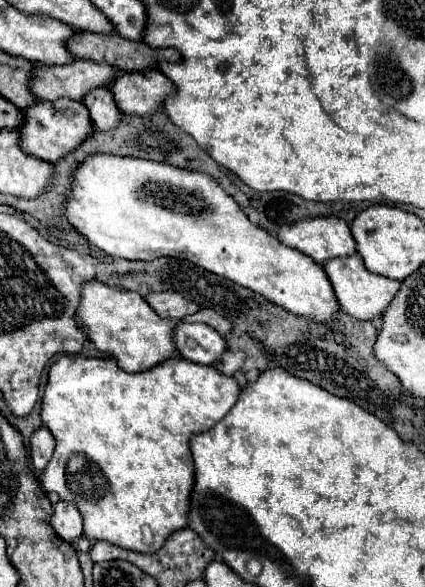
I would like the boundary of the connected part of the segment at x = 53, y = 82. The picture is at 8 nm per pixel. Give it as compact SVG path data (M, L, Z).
M74 59L66 67L44 67L36 63L32 71L32 93L46 101L60 97L82 101L88 89L108 87L114 75L116 71L108 63L92 63L86 59Z

